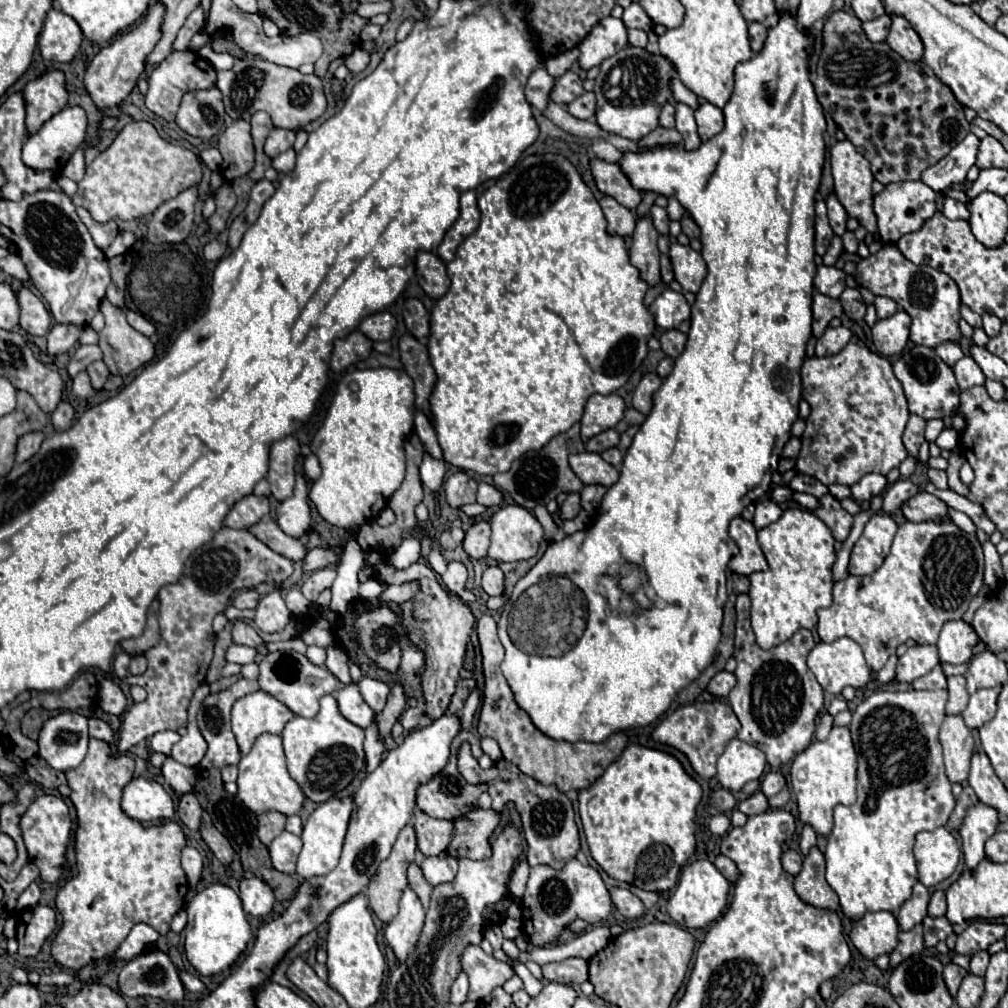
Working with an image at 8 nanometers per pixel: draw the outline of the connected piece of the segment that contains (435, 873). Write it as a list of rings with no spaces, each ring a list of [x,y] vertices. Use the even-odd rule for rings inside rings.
[[[425,857],[419,867],[429,885],[439,885],[455,877],[457,859],[455,857]]]

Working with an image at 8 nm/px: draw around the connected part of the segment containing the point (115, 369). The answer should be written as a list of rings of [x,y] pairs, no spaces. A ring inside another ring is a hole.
[[[103,299],[101,313],[105,315],[105,327],[99,333],[99,347],[111,375],[127,375],[153,359],[153,343],[127,323],[121,309]]]

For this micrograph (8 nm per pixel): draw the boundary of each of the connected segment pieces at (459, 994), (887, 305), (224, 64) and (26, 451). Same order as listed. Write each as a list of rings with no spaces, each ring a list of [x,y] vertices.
[[[461,971],[459,977],[455,979],[455,983],[451,985],[451,1003],[461,1005],[467,997],[467,989],[469,989],[469,981],[467,981],[467,975]]]
[[[877,297],[877,299],[875,299],[875,309],[877,309],[877,317],[879,317],[879,319],[891,317],[893,313],[899,311],[897,307],[899,307],[899,305],[897,305],[893,299],[889,299],[889,297]]]
[[[205,45],[205,47],[199,51],[199,55],[201,55],[203,59],[207,59],[217,71],[231,69],[233,63],[235,63],[235,57],[233,57],[233,55],[229,55],[229,53],[215,53],[209,45]]]
[[[41,431],[23,435],[17,443],[17,463],[25,463],[27,459],[31,459],[31,455],[35,455],[35,451],[39,451],[43,439],[45,439],[45,435]]]

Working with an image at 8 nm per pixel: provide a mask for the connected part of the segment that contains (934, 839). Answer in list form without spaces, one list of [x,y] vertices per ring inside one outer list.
[[[939,827],[935,831],[917,835],[913,853],[917,859],[919,881],[925,887],[933,887],[953,875],[961,849],[949,831],[945,827]]]

